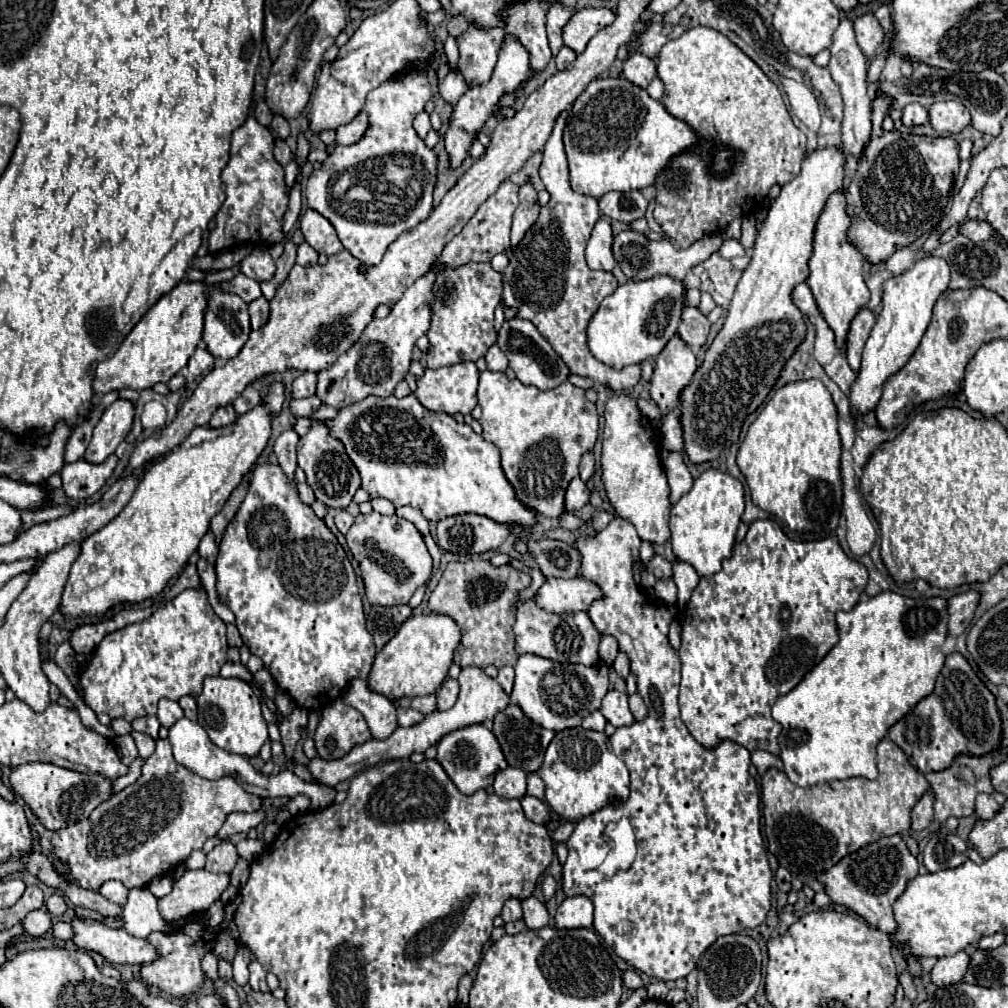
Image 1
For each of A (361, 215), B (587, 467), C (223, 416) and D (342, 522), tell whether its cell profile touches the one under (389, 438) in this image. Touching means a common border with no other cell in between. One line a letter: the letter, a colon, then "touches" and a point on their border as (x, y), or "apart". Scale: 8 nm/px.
A: apart
B: apart
C: apart
D: apart

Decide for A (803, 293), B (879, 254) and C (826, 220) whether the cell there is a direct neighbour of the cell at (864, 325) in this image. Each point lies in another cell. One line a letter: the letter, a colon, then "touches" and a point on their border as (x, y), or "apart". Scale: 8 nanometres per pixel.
A: apart
B: apart
C: touches (849, 327)

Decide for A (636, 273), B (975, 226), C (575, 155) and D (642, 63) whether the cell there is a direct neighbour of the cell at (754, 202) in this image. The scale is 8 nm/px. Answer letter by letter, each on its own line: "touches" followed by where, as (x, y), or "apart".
A: touches (695, 241)
B: apart
C: touches (682, 152)
D: touches (656, 67)

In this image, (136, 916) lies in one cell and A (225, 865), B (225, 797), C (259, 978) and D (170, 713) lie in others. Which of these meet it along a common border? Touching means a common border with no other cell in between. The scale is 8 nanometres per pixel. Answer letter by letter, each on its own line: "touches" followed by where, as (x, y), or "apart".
A: apart
B: touches (137, 887)
C: apart
D: apart

